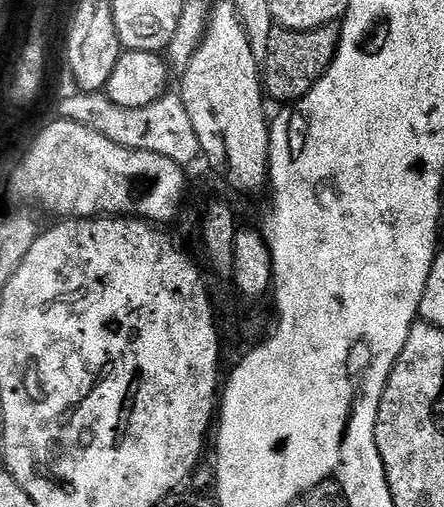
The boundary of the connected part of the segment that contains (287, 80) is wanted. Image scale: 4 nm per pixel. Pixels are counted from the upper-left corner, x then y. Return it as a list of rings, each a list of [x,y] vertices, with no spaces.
[[[275,28],[267,42],[267,62],[265,58],[265,90],[272,98],[287,102],[306,98],[307,93],[327,75],[337,53],[337,34],[334,29],[285,30]]]

